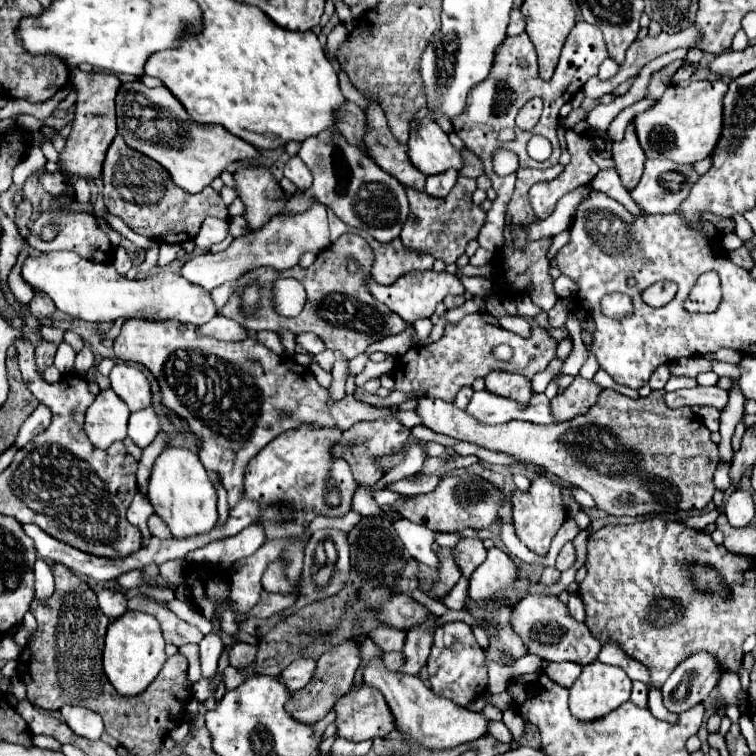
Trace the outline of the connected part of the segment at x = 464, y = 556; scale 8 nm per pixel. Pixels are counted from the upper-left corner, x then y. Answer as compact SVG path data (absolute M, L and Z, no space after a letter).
M462 537L454 545L454 559L462 569L462 575L470 577L470 573L486 559L486 549L478 537Z

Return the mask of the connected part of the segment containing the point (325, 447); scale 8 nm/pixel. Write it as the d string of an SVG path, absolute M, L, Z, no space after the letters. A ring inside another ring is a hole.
M300 425L298 429L286 431L284 435L270 441L244 471L244 499L260 503L262 513L256 519L264 527L266 543L272 539L298 539L306 533L314 517L342 517L352 509L352 497L360 487L350 467L330 455L330 447L340 439L338 429L312 429L310 425ZM332 477L342 491L342 505L328 507L324 503L326 479Z

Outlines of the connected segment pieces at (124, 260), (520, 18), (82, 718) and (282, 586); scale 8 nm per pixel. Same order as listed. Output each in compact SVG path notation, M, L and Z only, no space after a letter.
M116 249L116 261L114 261L114 265L116 265L116 269L118 269L120 275L124 275L130 269L132 263L130 263L130 259L128 259L128 255L126 255L124 249Z
M514 7L514 9L512 9L512 15L510 15L508 35L520 35L520 33L524 33L524 29L526 29L526 19L524 19L524 15L520 13L520 9Z
M62 707L60 709L66 725L80 737L86 737L86 739L100 739L100 735L104 733L104 723L102 719L86 709L86 707Z
M276 559L268 569L266 569L266 573L264 573L264 577L262 577L262 587L266 589L266 591L272 591L272 593L290 593L292 589L292 585L290 585L290 581L284 577L284 571L286 571L286 565L280 561L280 559Z

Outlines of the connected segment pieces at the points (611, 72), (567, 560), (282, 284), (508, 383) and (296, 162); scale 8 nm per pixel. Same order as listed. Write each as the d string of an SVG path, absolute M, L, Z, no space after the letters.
M606 59L606 61L600 65L600 69L598 69L600 81L612 79L616 73L618 73L618 63L616 63L616 61L610 61L610 59Z
M568 542L562 547L562 551L560 551L560 555L558 555L558 559L556 559L556 569L562 573L562 571L566 571L568 567L572 567L574 565L574 545L572 542Z
M276 279L272 287L276 313L284 317L296 317L306 303L306 293L302 283L296 279Z
M504 371L488 373L486 389L502 397L510 397L518 403L526 403L532 397L530 381L524 375L516 375L516 373L504 373Z
M292 157L284 167L284 177L290 179L298 191L306 191L312 185L312 173L300 161L300 157Z

